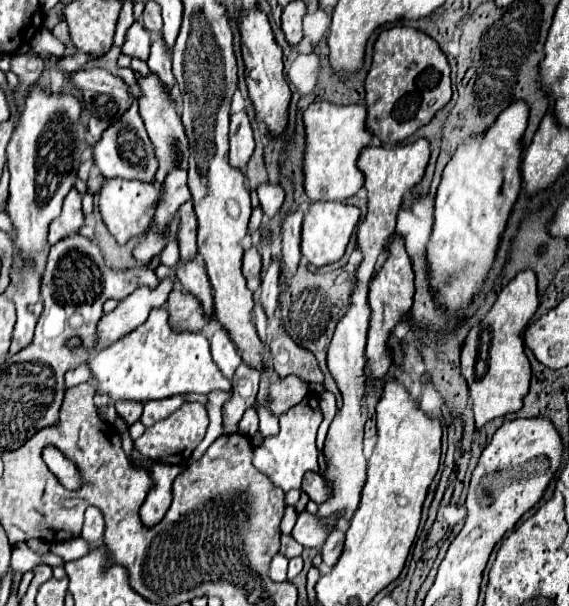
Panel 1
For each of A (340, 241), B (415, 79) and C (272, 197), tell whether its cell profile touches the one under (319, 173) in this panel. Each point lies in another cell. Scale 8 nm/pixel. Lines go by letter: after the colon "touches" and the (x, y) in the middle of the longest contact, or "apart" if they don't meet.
A: touches (329, 200)
B: touches (367, 120)
C: apart

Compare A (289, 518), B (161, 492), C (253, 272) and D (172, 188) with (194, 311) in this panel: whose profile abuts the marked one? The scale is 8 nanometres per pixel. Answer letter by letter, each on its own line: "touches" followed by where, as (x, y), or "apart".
A: apart
B: apart
C: apart
D: apart

